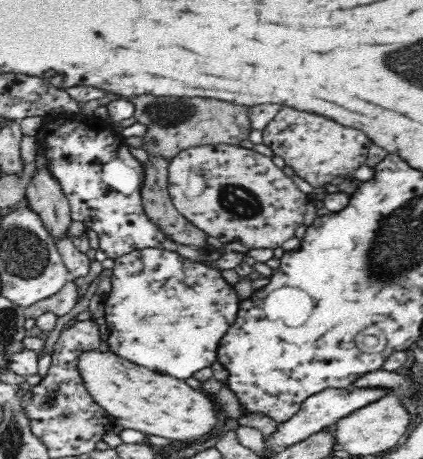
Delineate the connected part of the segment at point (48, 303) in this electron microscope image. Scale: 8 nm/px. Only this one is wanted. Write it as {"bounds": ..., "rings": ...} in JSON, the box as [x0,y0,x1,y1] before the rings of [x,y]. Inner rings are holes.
{"bounds":[25,277,79,319],"rings":[[[71,277],[61,290],[42,301],[36,302],[29,308],[25,308],[25,316],[36,319],[45,312],[53,312],[58,317],[67,314],[79,299],[78,286],[74,280],[75,278]]]}

